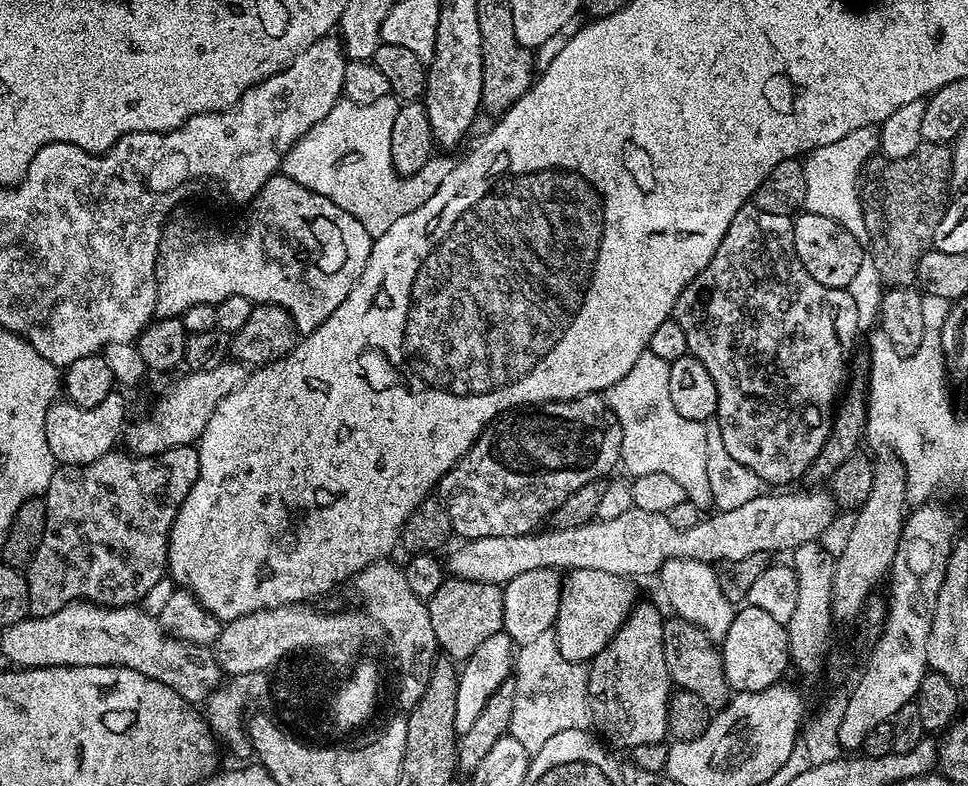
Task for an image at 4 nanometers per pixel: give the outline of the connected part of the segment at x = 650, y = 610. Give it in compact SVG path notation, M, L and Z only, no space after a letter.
M637 603L631 614L625 618L623 626L614 634L614 638L610 638L608 645L588 664L590 724L609 745L617 744L620 748L631 750L636 746L649 745L650 742L661 742L668 736L668 703L674 685L666 670L666 654L662 651L665 619L665 613L660 613L654 605Z

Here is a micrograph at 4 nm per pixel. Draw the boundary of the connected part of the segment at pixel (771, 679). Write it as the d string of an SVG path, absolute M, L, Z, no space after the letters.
M741 607L734 622L730 622L730 630L726 630L720 657L726 670L726 682L733 693L766 690L772 684L781 683L785 679L784 671L789 671L788 629L763 610Z

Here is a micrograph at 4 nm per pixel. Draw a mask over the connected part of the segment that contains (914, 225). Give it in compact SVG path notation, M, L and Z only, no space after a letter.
M920 143L918 150L910 154L910 158L898 158L885 162L880 158L873 158L864 166L862 183L860 185L860 205L862 218L866 218L867 255L872 257L874 270L878 270L881 285L888 288L910 288L915 285L918 262L922 254L926 254L932 247L934 230L944 214L950 200L948 183L952 180L952 151L946 144Z

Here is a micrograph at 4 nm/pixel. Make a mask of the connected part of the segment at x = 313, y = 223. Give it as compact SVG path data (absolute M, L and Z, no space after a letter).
M283 174L271 176L266 182L266 186L258 192L251 204L243 209L243 212L244 216L238 217L233 222L232 228L219 228L216 224L203 224L200 220L191 220L188 216L179 216L180 214L173 215L165 223L164 229L160 232L160 244L156 248L156 295L162 298L163 307L165 304L168 307L165 309L168 310L185 310L199 304L215 305L222 302L222 298L241 296L250 298L253 305L276 304L282 310L288 311L300 334L318 330L318 326L322 326L322 322L326 322L326 318L330 318L330 314L334 314L334 310L338 310L338 306L342 306L346 294L350 294L354 282L358 282L362 270L366 270L366 258L370 258L374 238L370 234L366 234L366 226L362 226L362 222L358 222L358 218L346 214L346 210L342 210L342 206L334 206L334 202L330 202L330 198L322 198L322 194L314 194L310 190L306 190L306 186L294 182Z

